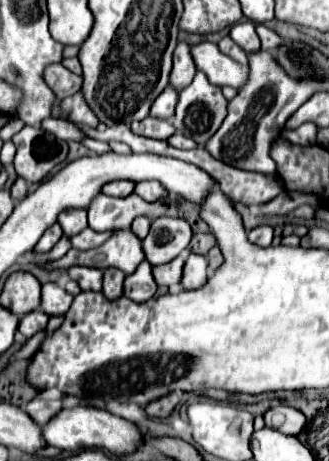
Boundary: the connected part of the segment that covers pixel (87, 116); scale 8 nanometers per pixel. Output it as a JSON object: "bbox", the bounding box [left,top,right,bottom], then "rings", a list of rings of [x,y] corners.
{"bbox":[61,93,99,127],"rings":[[[77,93],[77,95],[71,95],[69,99],[63,99],[61,107],[65,107],[65,113],[67,113],[69,121],[73,121],[73,123],[85,123],[91,127],[97,127],[97,123],[99,123],[97,115],[87,105],[83,93]]]}

